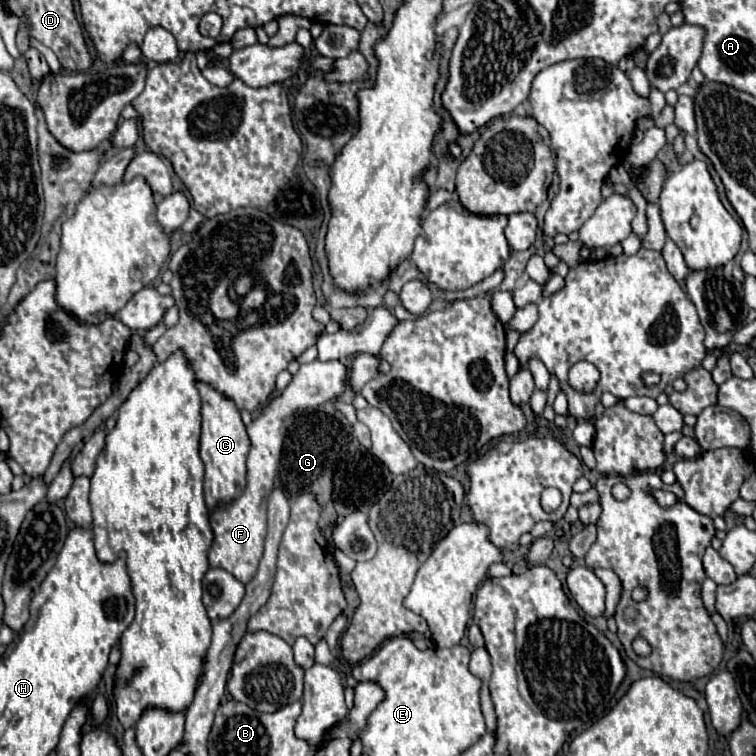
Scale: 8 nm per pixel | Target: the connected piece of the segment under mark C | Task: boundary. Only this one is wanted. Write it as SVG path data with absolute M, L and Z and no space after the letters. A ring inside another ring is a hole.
M196 381L200 399L202 399L202 437L200 437L200 459L206 467L204 479L204 495L208 509L214 509L220 501L232 501L242 493L246 485L246 455L250 449L250 439L246 435L246 427L241 419L240 411L234 401L222 397L218 389L206 385L204 381Z

